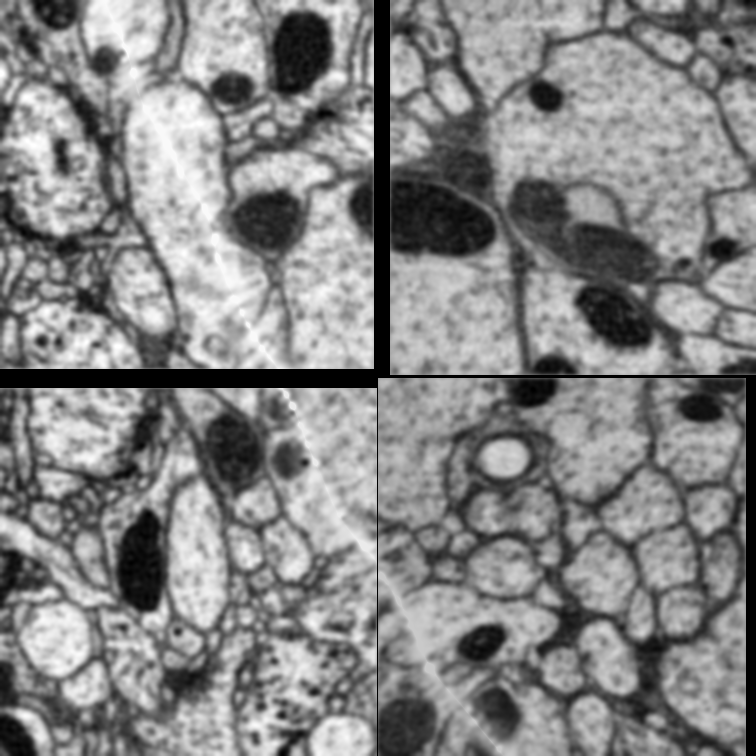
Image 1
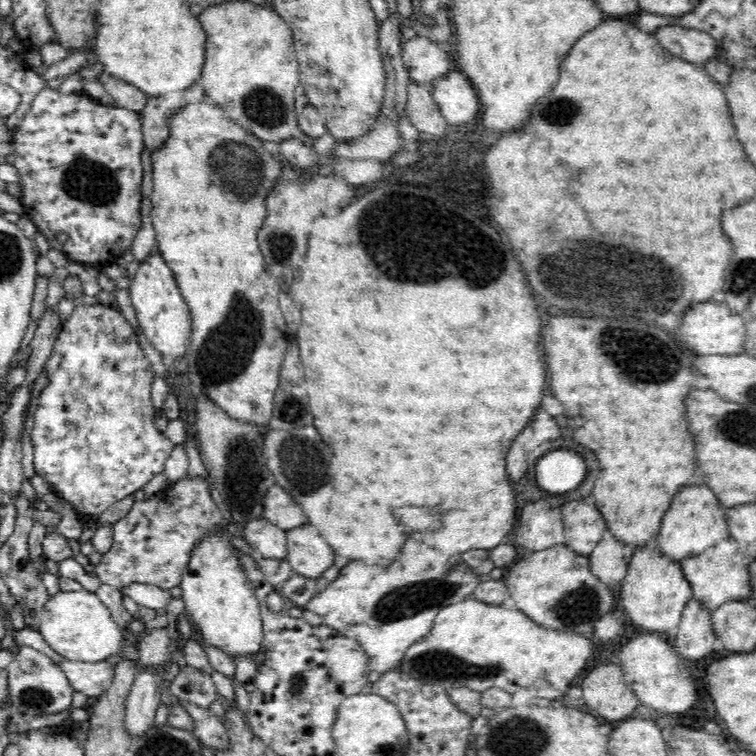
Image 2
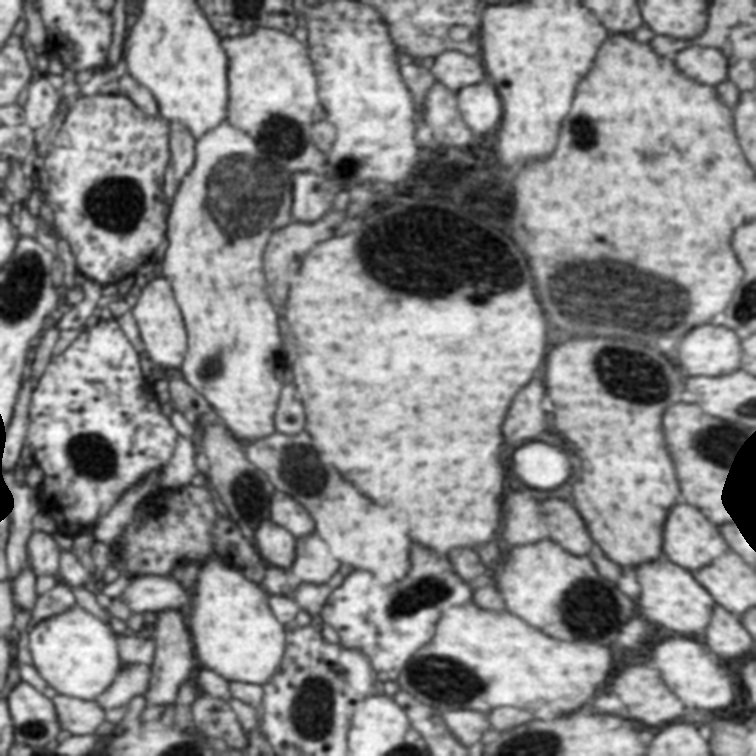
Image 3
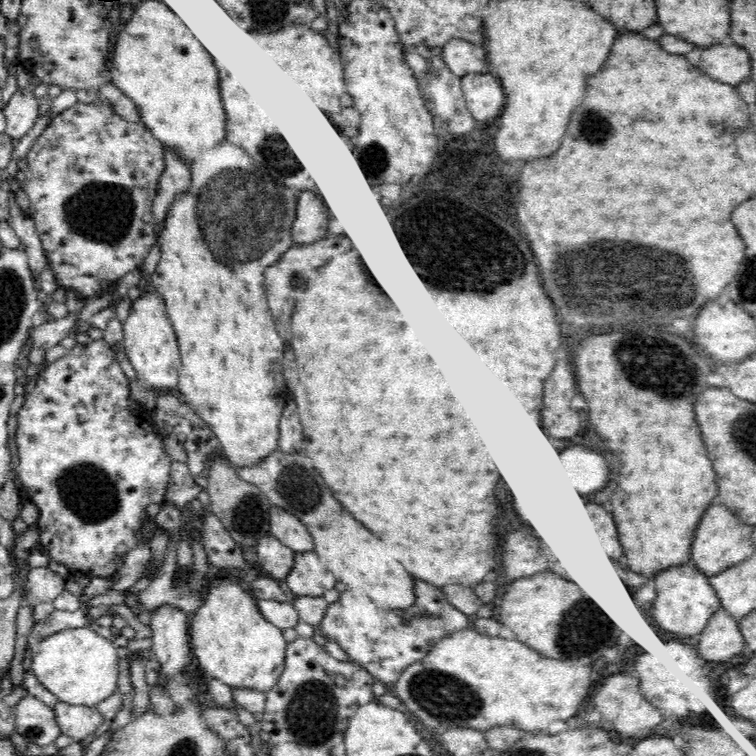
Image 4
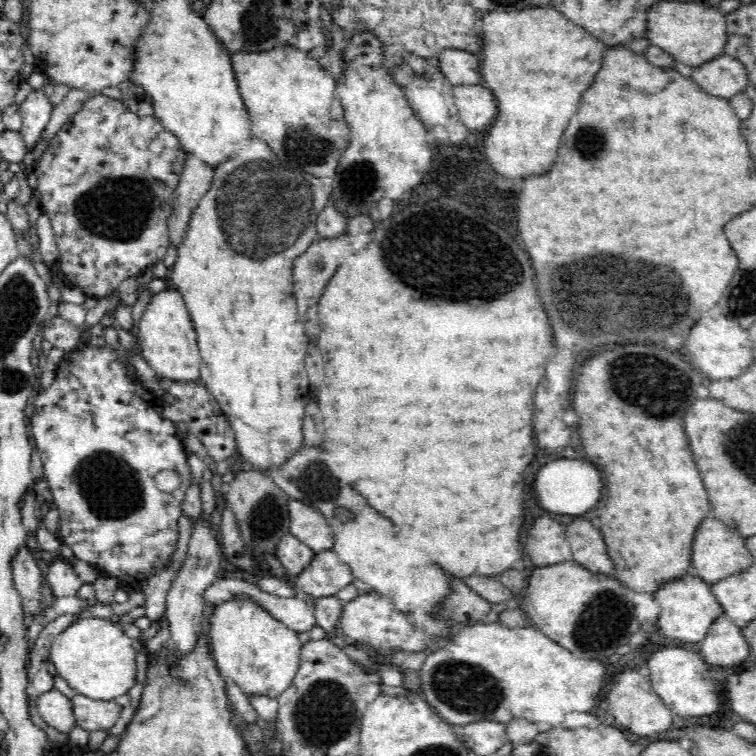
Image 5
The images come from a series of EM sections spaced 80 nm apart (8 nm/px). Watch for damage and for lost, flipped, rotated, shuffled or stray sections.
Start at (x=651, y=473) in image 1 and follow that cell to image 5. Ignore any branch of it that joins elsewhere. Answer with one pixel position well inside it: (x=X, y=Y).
(x=718, y=551)

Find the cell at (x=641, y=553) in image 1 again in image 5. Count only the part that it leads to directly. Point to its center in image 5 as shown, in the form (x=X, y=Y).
(x=745, y=597)

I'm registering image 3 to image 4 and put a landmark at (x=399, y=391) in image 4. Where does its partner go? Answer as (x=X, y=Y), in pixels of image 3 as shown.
(x=407, y=371)

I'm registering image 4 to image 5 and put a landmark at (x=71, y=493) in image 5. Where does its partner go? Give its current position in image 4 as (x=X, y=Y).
(x=55, y=505)

